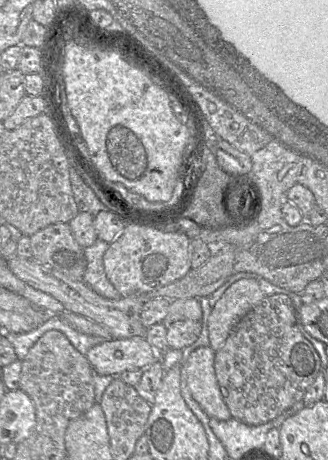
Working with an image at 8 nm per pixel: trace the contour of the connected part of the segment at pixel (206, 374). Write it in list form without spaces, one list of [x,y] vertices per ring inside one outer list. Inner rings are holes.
[[[210,346],[194,350],[185,363],[186,379],[192,397],[208,417],[226,421],[232,416],[216,378],[215,355]]]

